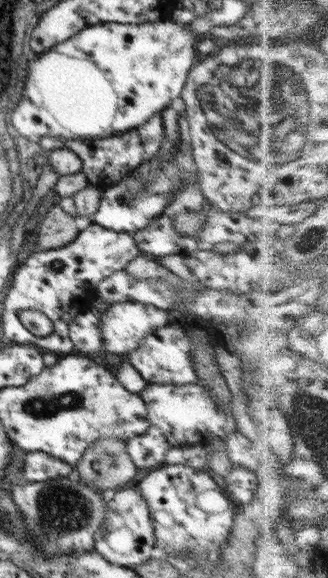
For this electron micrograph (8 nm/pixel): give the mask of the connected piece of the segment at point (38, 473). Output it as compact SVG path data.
M26 452L23 477L32 482L46 482L53 478L74 475L74 466L47 452Z

